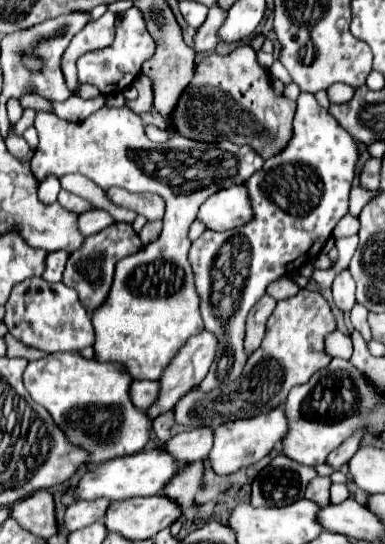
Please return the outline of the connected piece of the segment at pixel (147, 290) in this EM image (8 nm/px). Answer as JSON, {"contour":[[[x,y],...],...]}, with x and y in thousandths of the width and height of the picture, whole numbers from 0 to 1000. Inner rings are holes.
{"contour":[[[270,195],[213,224],[177,224],[135,206],[99,202],[88,235],[99,239],[104,265],[78,301],[83,301],[83,320],[99,331],[112,331],[127,322],[156,327],[182,316],[203,316],[270,349],[291,342],[312,342],[332,353],[410,357],[431,371],[431,401],[426,401],[421,430],[410,434],[410,441],[374,452],[348,471],[327,471],[301,485],[291,533],[275,555],[239,577],[239,596],[249,610],[249,632],[244,632],[249,658],[260,665],[286,662],[317,669],[353,699],[369,695],[410,699],[421,691],[421,680],[431,680],[431,673],[447,665],[452,651],[462,651],[462,643],[483,632],[483,625],[530,607],[530,592],[519,581],[519,548],[504,526],[504,500],[488,478],[488,460],[499,449],[488,438],[488,419],[509,401],[514,382],[525,379],[525,371],[535,371],[535,364],[545,364],[545,357],[613,338],[639,338],[639,327],[649,327],[649,320],[681,309],[681,290],[649,268],[613,268],[603,261],[561,261],[561,265],[504,261],[462,246],[442,250],[442,257],[421,265],[395,261],[374,246],[364,213],[327,195],[322,199]]]}

